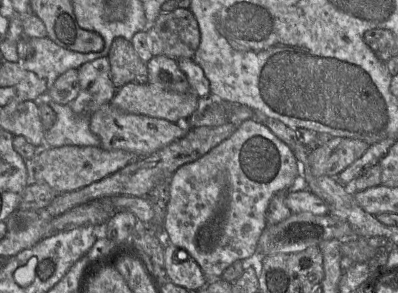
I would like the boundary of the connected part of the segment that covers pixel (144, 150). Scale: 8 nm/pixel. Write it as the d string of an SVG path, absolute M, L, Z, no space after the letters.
M111 103L102 105L89 115L89 127L105 150L123 150L137 158L145 158L175 140L185 137L189 128L184 123L172 123L165 119L153 118L124 112Z

